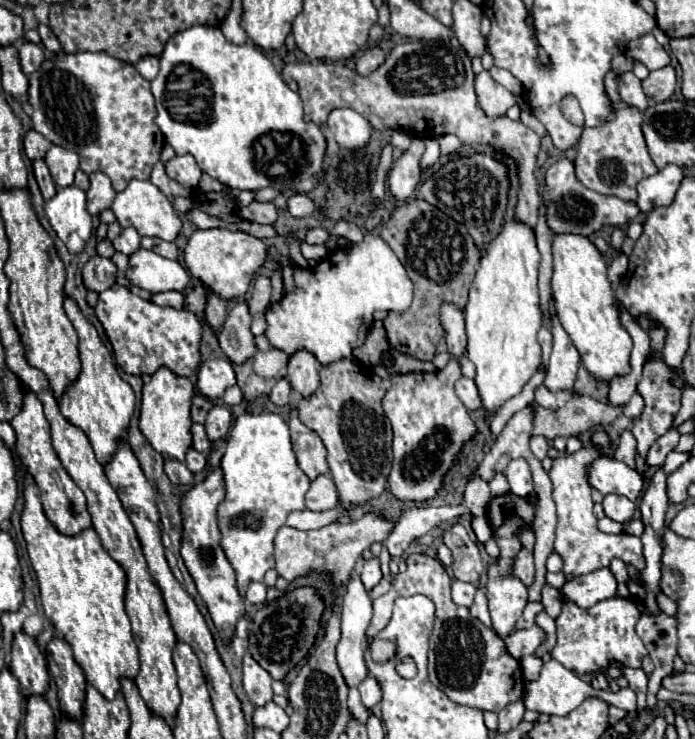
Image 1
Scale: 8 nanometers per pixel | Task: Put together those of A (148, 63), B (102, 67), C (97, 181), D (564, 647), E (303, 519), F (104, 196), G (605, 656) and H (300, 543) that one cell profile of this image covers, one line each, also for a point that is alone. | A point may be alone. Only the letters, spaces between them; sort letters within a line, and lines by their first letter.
A
B
C F
D G
E
H

